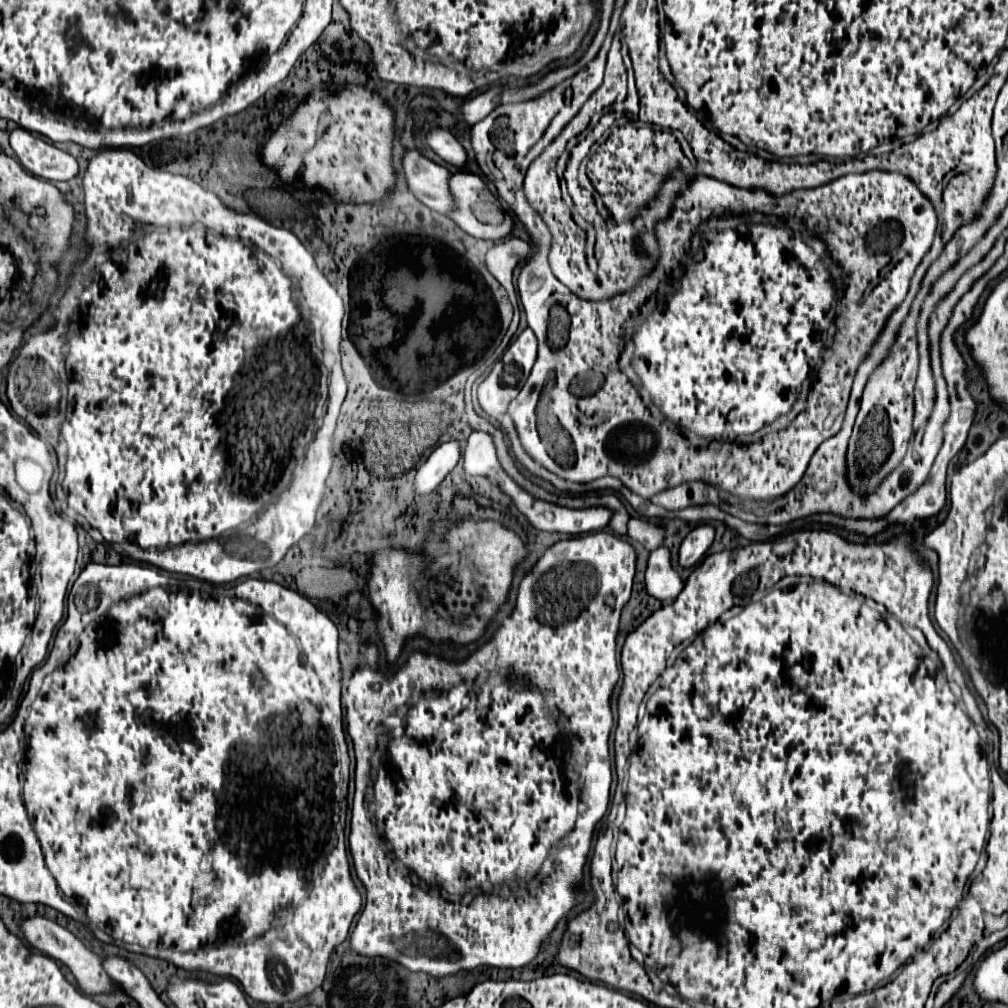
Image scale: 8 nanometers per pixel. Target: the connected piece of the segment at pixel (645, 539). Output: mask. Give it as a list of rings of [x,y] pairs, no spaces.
[[[630,518],[630,522],[628,522],[628,536],[632,540],[640,542],[646,550],[656,550],[662,544],[664,532],[658,526],[650,524],[648,520]]]

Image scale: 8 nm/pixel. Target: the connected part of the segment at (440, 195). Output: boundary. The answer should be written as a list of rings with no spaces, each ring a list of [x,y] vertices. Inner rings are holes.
[[[406,150],[402,156],[402,168],[410,192],[422,204],[440,214],[450,210],[452,206],[452,196],[448,192],[450,172],[444,166],[428,160],[418,150]]]

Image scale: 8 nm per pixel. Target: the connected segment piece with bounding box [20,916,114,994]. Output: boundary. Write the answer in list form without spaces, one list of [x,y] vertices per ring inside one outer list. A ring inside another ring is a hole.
[[[42,916],[24,918],[24,920],[20,920],[20,928],[22,928],[22,934],[24,934],[26,942],[32,948],[36,948],[42,954],[66,964],[72,970],[72,974],[76,976],[78,986],[86,994],[100,994],[100,992],[112,992],[114,990],[114,980],[110,980],[110,976],[104,972],[102,960],[90,948],[86,948],[72,932],[68,932],[66,928],[62,928],[54,920],[48,920],[48,918],[42,918]]]

